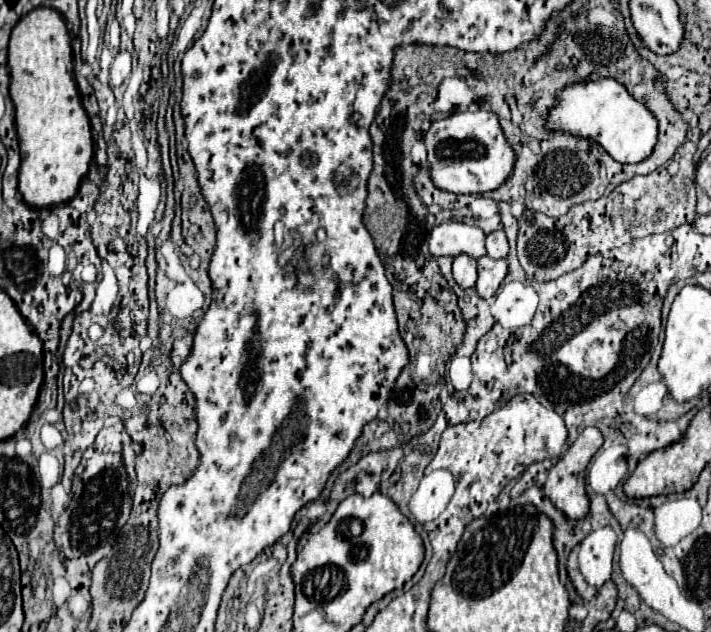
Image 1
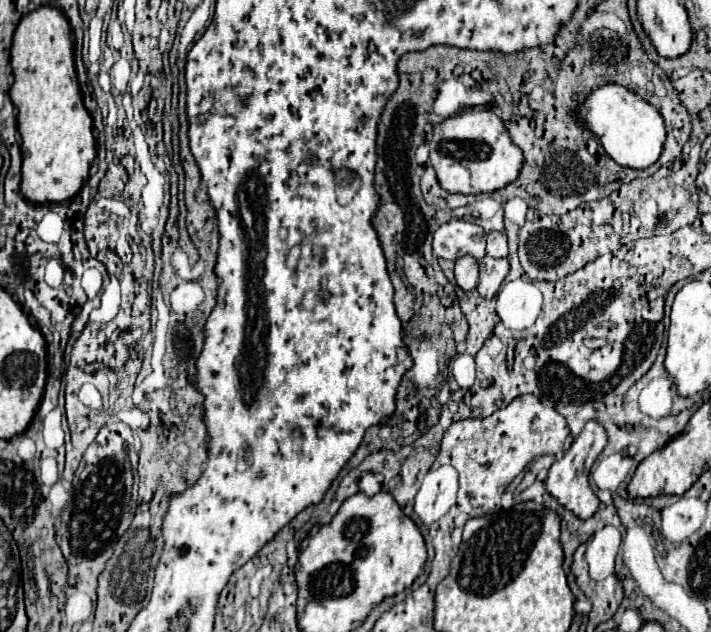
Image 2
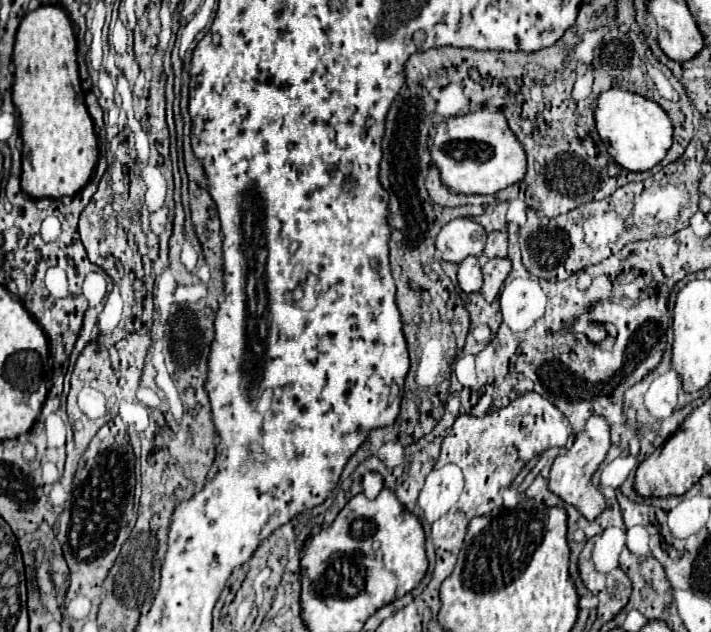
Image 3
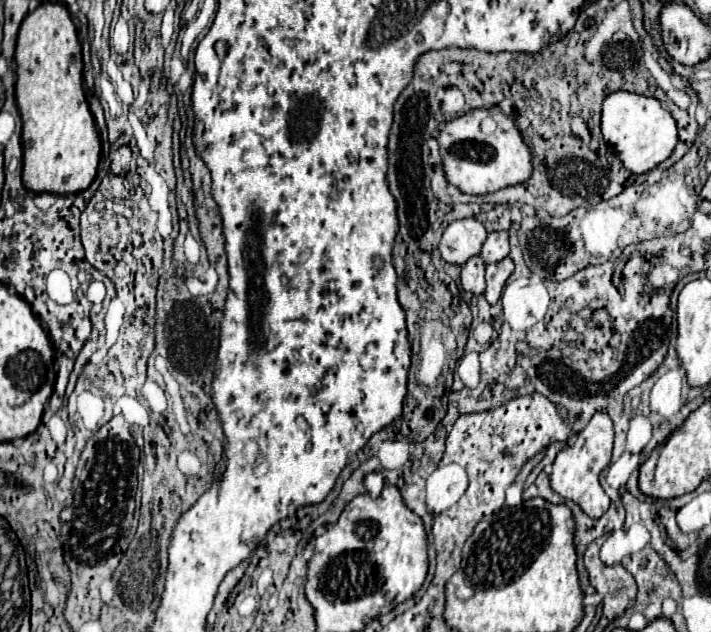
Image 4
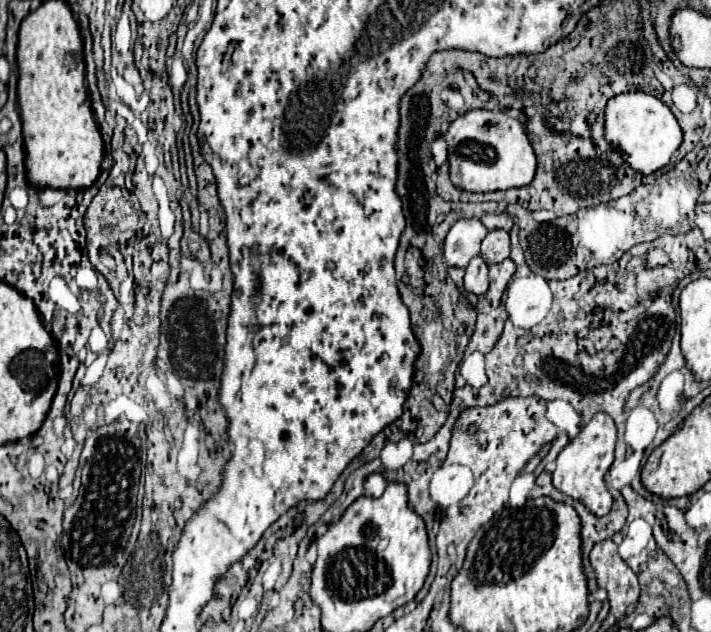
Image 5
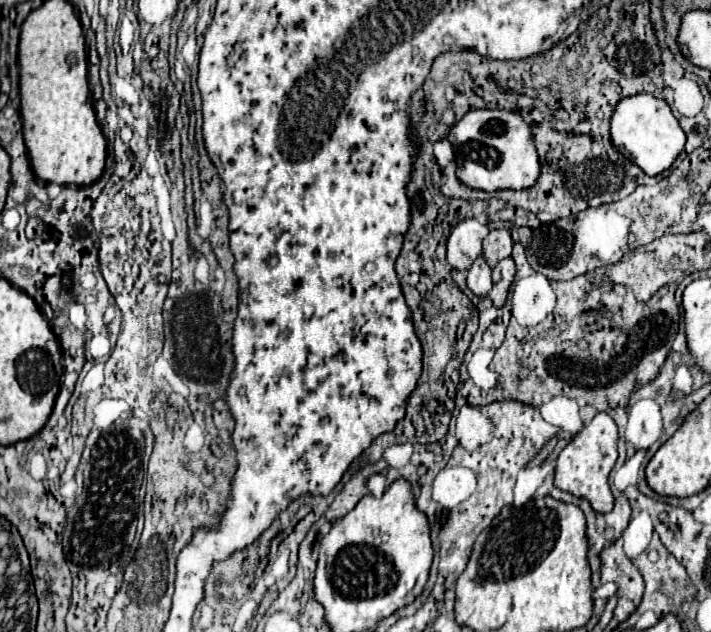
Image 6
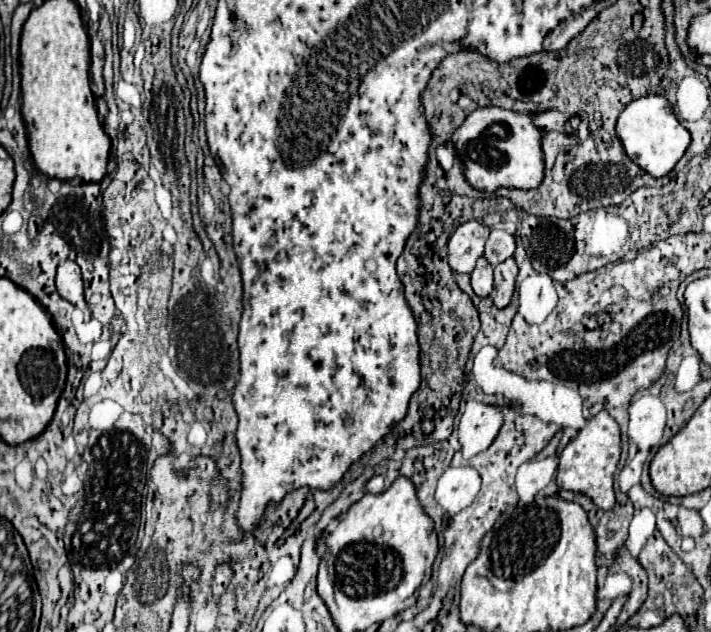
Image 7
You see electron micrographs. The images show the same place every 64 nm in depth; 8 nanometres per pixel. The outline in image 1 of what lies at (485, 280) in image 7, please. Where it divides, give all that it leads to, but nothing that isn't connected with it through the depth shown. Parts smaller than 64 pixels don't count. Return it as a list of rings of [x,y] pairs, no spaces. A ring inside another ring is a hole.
[[[458,254],[452,264],[452,274],[462,288],[472,288],[476,284],[476,258],[468,254]]]

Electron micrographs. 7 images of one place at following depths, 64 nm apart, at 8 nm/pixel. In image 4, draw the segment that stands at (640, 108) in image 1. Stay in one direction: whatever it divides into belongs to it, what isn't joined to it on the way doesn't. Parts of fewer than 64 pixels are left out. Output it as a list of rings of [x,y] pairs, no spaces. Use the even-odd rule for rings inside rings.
[[[612,92],[602,102],[602,114],[600,114],[600,128],[604,142],[610,146],[610,150],[620,158],[624,168],[628,168],[632,174],[644,174],[664,162],[676,142],[678,142],[678,128],[672,118],[672,114],[656,100],[632,92]]]

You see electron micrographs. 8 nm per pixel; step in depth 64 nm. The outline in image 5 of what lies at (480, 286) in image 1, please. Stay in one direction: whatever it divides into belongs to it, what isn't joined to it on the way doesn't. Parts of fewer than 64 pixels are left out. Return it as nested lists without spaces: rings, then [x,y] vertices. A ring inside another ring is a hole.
[[[506,258],[506,260],[502,260],[500,264],[494,264],[494,266],[490,266],[490,288],[488,288],[488,292],[486,292],[486,298],[490,300],[490,304],[494,306],[494,308],[498,308],[498,304],[500,304],[500,298],[502,298],[502,294],[504,294],[504,288],[506,288],[506,284],[508,284],[508,280],[512,278],[512,274],[514,274],[514,262],[510,260],[510,258]]]

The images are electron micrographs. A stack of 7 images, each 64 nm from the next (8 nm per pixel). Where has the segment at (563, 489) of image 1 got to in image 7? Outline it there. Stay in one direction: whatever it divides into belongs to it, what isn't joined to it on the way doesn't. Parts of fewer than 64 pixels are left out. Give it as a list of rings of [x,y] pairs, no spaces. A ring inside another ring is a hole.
[[[598,412],[588,424],[578,432],[574,440],[568,442],[568,446],[562,450],[558,456],[558,474],[556,474],[556,484],[558,488],[572,490],[578,494],[588,496],[596,508],[600,510],[612,510],[614,508],[614,472],[618,466],[620,458],[620,428],[616,420],[608,412]]]

